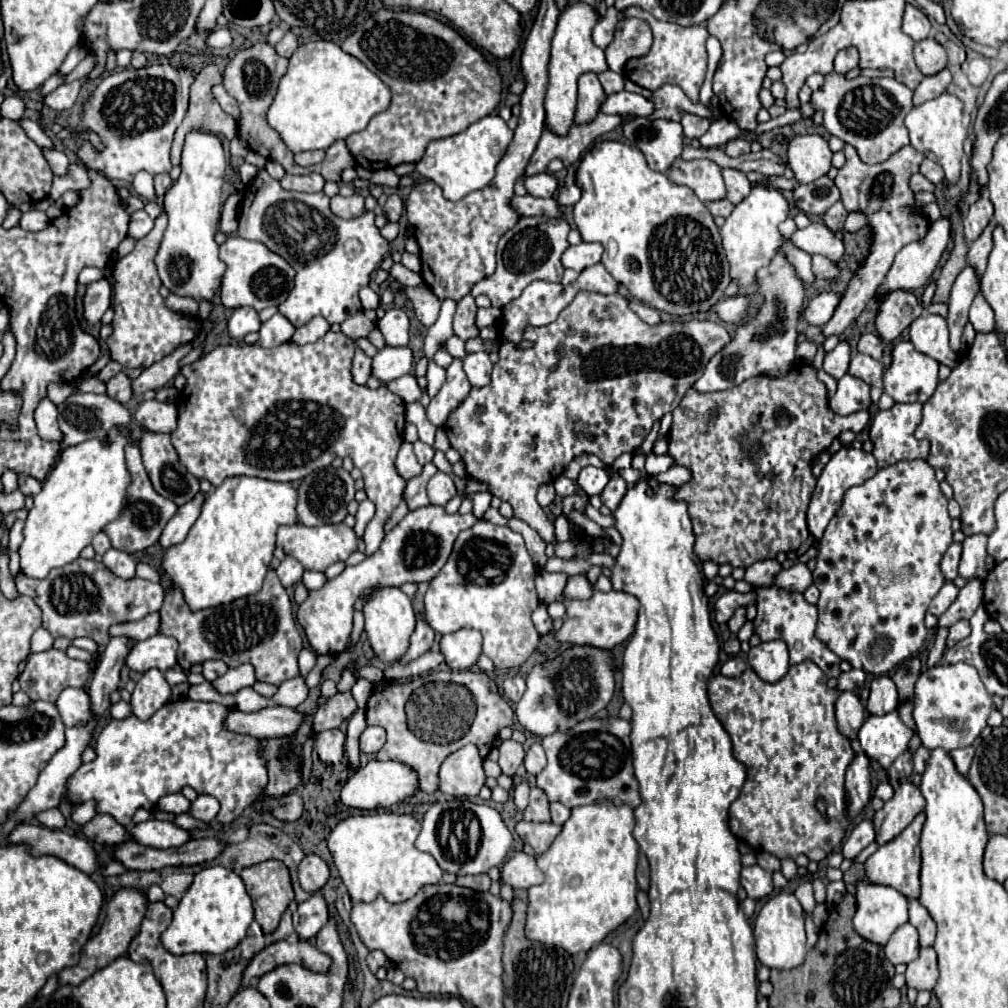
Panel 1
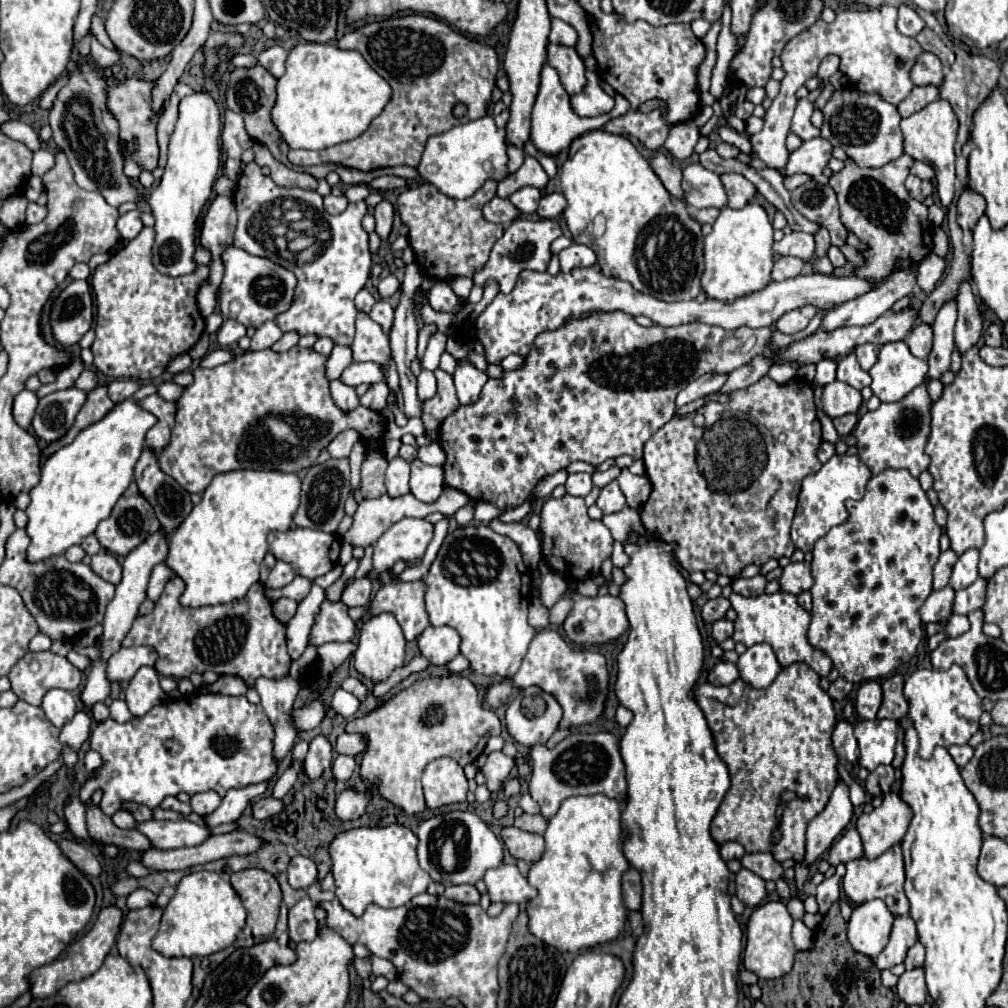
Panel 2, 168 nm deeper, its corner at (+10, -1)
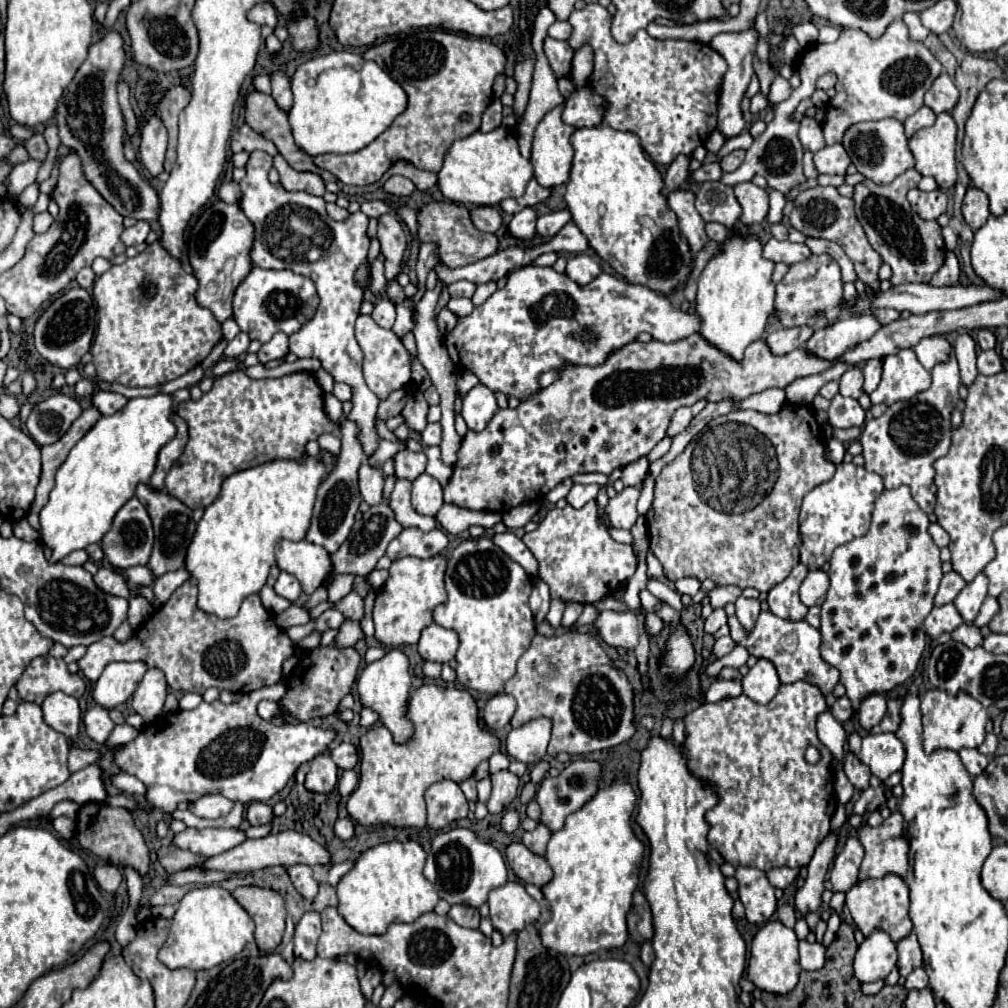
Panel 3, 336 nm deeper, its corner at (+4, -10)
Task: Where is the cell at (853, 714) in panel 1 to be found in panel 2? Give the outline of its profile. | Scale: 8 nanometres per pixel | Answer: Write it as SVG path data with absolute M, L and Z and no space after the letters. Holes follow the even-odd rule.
M843 720L837 722L837 726L833 730L833 748L839 758L851 762L853 766L857 764L859 748L857 748L857 740L853 736L853 726L849 722L843 722Z

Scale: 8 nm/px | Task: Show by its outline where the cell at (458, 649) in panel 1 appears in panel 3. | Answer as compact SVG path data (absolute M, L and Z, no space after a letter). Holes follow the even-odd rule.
M431 623L427 629L423 629L417 645L419 645L419 655L425 661L449 663L459 649L459 637L455 631L449 631L437 623Z

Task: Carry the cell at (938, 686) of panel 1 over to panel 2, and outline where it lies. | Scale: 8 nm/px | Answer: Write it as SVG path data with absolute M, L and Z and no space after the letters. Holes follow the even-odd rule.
M953 664L949 670L917 670L905 680L905 698L909 700L909 718L919 734L919 756L929 758L935 746L967 744L979 730L981 698L973 692L961 666Z

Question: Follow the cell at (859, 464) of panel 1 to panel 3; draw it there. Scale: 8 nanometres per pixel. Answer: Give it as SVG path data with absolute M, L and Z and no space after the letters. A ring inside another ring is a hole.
M839 463L833 479L817 485L803 499L799 515L799 533L803 539L801 561L809 569L821 569L821 565L829 561L835 547L867 533L873 503L881 491L883 479L877 473L871 473L865 467L857 467L853 463Z

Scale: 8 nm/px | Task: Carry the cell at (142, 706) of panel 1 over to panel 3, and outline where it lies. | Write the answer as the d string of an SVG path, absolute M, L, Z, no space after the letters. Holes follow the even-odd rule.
M149 669L133 693L133 709L147 721L153 723L163 717L163 705L167 697L165 675L159 669Z

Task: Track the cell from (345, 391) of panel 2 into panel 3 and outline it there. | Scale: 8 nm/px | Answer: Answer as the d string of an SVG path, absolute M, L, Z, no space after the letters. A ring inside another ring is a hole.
M341 417L337 433L343 441L341 455L337 457L333 471L325 477L325 481L321 481L321 485L317 489L313 519L311 519L311 527L307 531L307 541L323 545L329 553L335 553L341 547L341 543L349 537L349 533L353 529L353 517L361 503L361 493L357 489L357 471L363 461L363 447L359 445L359 425L355 425L355 421L347 421L347 417Z

